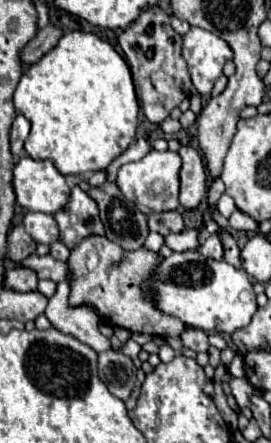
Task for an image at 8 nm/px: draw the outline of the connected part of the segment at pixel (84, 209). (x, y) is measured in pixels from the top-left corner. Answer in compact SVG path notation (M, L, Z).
M80 186L72 188L68 204L58 210L54 218L60 228L60 240L68 248L74 248L86 236L104 234L104 226L96 212L96 202Z

